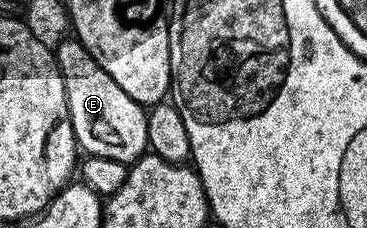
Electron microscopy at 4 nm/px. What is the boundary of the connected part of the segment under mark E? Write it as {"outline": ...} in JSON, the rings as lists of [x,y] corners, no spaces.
{"outline":[[[64,39],[54,50],[55,62],[65,79],[65,95],[69,103],[69,119],[73,123],[80,150],[92,157],[104,157],[130,163],[148,152],[148,110],[139,105],[99,66],[98,60],[78,39]]]}

